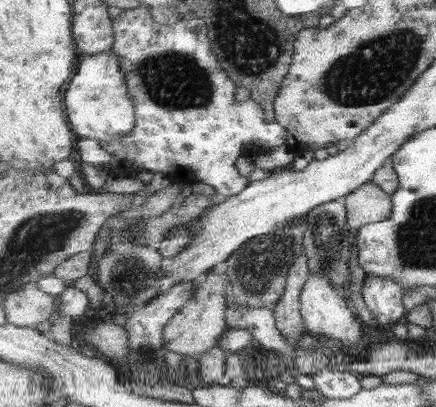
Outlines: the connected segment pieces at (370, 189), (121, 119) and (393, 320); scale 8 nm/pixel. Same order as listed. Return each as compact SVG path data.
M373 180L346 198L348 226L357 232L367 224L392 218L392 196L374 184Z
M114 51L84 55L66 94L67 116L78 136L96 141L121 139L136 127L136 108L128 96L125 75Z
M365 274L362 298L379 325L390 326L406 320L408 310L403 304L404 293L395 279Z

